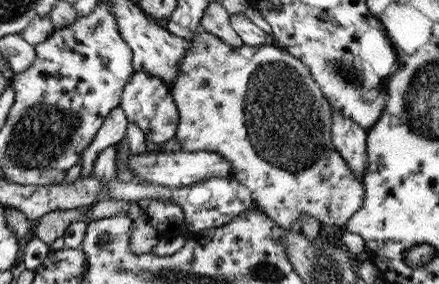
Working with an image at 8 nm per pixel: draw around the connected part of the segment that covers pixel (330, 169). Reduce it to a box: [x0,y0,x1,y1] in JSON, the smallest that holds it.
[170,30,365,229]

